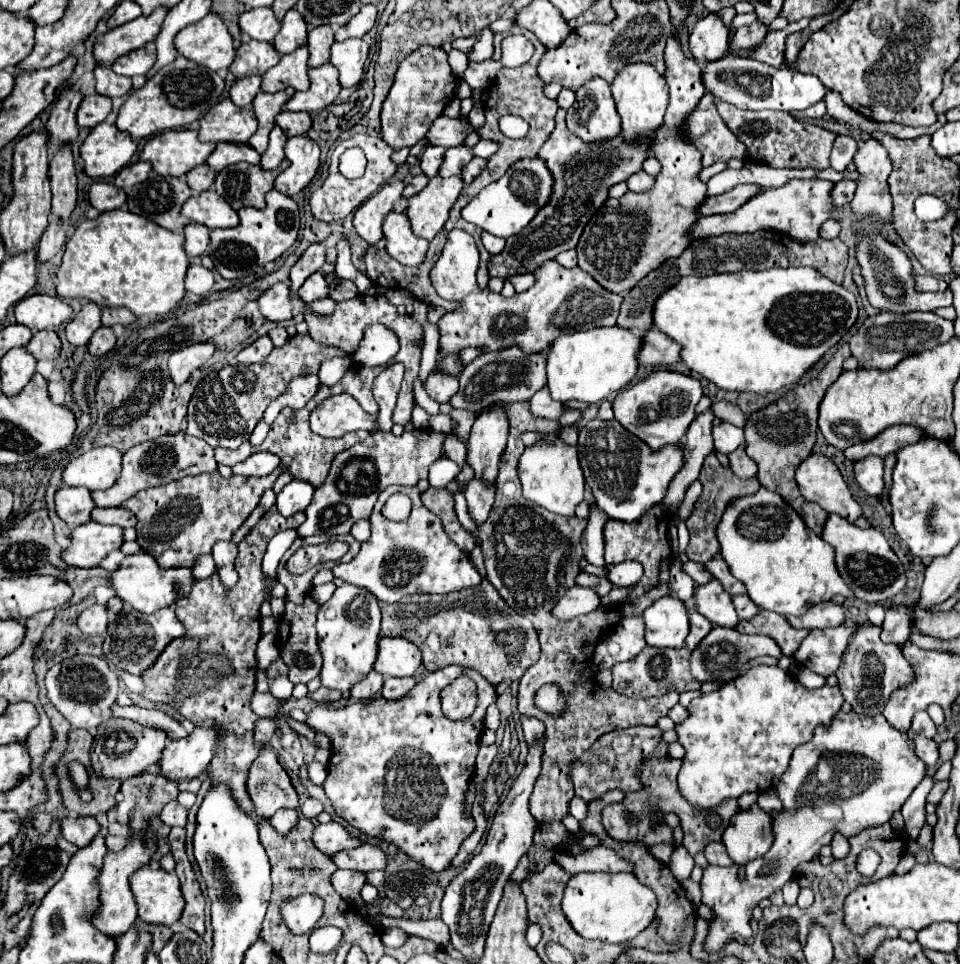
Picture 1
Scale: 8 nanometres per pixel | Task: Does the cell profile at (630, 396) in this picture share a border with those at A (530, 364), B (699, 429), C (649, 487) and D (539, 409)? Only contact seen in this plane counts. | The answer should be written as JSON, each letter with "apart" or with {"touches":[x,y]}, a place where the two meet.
{"A":"apart","B":{"touches":[688,427]},"C":{"touches":[642,439]},"D":"apart"}

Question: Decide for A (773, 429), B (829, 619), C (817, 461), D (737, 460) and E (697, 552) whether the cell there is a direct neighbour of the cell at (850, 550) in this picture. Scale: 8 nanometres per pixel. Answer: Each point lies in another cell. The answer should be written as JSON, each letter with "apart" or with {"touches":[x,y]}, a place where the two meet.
{"A":{"touches":[823,524]},"B":"apart","C":{"touches":[841,517]},"D":"apart","E":"apart"}

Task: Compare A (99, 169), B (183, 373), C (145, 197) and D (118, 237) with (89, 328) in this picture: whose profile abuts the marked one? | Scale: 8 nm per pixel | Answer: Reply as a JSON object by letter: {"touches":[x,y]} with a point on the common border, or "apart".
{"A":"apart","B":"apart","C":"apart","D":{"touches":[91,301]}}

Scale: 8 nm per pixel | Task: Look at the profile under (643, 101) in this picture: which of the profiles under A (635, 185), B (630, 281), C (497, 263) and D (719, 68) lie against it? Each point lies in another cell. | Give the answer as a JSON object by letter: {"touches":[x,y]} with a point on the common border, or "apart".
{"A":"apart","B":{"touches":[667,102]},"C":{"touches":[639,138]},"D":"apart"}

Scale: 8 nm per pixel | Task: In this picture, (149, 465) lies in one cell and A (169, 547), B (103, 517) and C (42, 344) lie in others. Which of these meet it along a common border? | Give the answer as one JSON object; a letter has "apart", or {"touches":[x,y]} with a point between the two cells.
{"A":{"touches":[166,483]},"B":{"touches":[107,507]},"C":"apart"}

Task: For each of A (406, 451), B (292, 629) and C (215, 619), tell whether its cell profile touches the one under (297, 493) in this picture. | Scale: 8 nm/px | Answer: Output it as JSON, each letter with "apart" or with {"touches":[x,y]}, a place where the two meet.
{"A":{"touches":[310,501]},"B":"apart","C":{"touches":[278,511]}}

